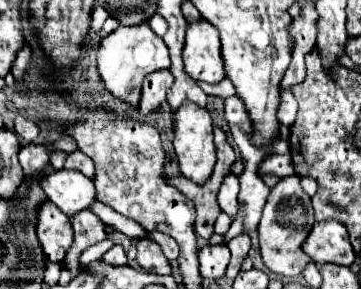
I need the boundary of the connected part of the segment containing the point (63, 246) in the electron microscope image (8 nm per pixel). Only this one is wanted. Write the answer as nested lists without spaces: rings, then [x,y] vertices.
[[[45,201],[41,205],[37,235],[45,249],[47,261],[61,263],[73,243],[73,229],[69,217],[65,217],[65,213],[61,213],[61,209],[57,209],[51,201]]]

